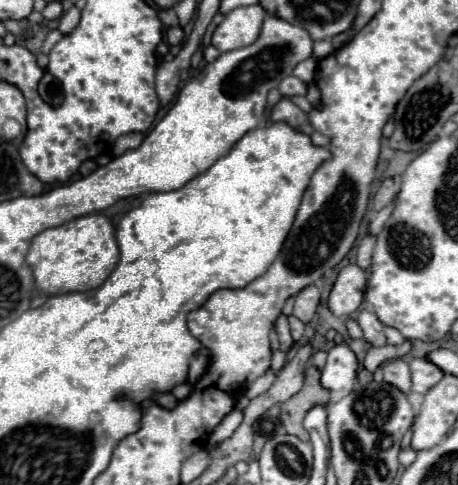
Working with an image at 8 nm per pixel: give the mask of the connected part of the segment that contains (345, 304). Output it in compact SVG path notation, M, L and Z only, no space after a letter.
M356 264L342 268L330 292L330 300L328 300L330 310L336 316L354 314L364 300L364 286L366 286L364 270L360 270Z

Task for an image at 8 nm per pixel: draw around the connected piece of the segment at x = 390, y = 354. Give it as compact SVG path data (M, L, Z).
M406 340L406 342L398 344L398 346L384 344L380 348L370 348L366 358L364 358L364 368L370 370L370 372L376 372L384 362L396 360L396 358L404 358L410 350L412 350L412 342L410 340Z

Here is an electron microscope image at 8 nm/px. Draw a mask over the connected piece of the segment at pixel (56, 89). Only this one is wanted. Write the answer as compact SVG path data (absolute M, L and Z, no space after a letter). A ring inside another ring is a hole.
M50 72L44 74L44 78L40 80L40 96L44 102L48 102L50 106L58 106L64 100L64 92L62 92L62 84L60 80L56 80Z

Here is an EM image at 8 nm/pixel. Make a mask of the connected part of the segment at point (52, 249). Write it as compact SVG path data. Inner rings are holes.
M102 214L80 216L58 228L40 232L26 256L34 274L34 286L40 294L58 296L68 292L90 292L104 284L118 264L118 244L114 226Z

